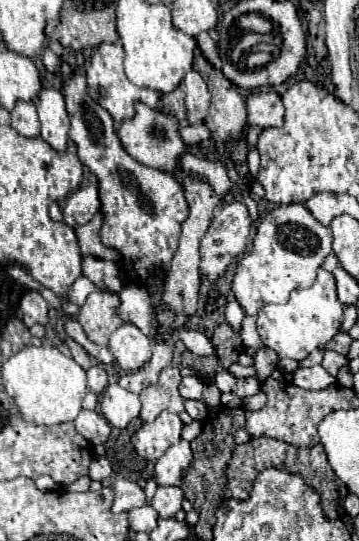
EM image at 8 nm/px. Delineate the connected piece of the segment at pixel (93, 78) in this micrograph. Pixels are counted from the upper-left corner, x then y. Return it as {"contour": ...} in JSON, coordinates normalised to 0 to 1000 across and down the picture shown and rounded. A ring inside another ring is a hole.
{"contour":[[[334,78],[279,81],[279,85],[262,92],[256,111],[251,111],[251,122],[245,122],[245,133],[240,133],[240,148],[245,148],[245,174],[251,174],[284,200],[295,200],[323,226],[373,218],[373,207],[379,207],[373,196],[379,196],[384,189],[412,192],[418,200],[435,200],[435,192],[446,189],[446,174],[440,174],[435,166],[390,163],[390,159],[368,155],[368,152],[351,144],[351,137],[345,137],[345,89],[340,89]]]}

